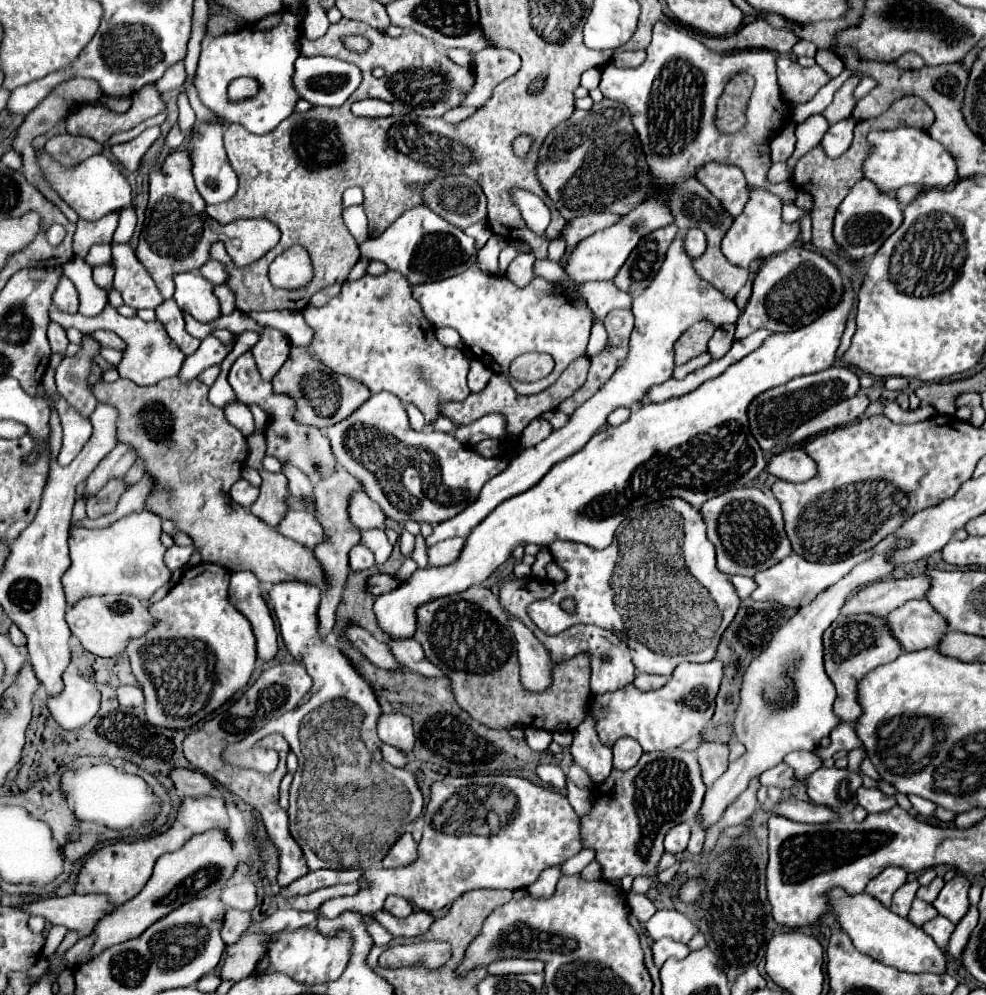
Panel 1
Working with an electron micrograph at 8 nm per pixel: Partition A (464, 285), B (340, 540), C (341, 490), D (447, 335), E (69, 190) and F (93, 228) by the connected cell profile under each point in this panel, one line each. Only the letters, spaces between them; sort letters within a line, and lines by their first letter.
A
B C
D
E
F

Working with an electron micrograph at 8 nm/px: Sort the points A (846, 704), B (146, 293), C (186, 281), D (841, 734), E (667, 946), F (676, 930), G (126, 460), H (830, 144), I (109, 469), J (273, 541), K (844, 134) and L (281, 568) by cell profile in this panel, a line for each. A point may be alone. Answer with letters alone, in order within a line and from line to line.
A
B
C
D
E
F
G I
H K
J L

